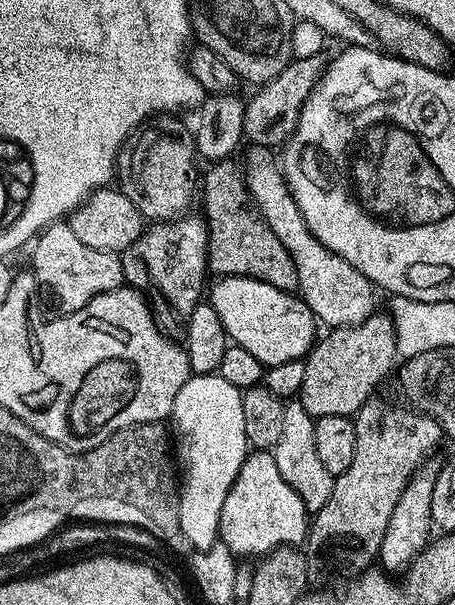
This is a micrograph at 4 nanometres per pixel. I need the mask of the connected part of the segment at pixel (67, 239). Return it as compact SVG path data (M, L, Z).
M53 222L35 237L36 249L32 252L30 271L35 274L37 284L48 288L56 295L61 313L82 310L98 294L121 287L125 283L124 267L115 252L96 250L78 238L68 222Z

